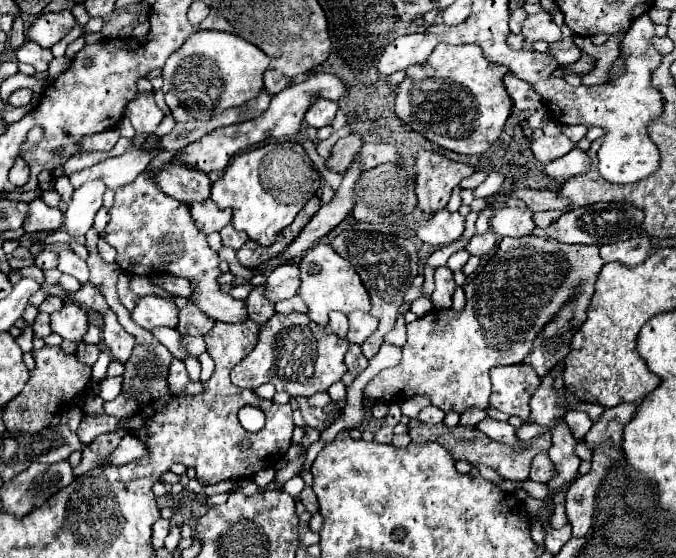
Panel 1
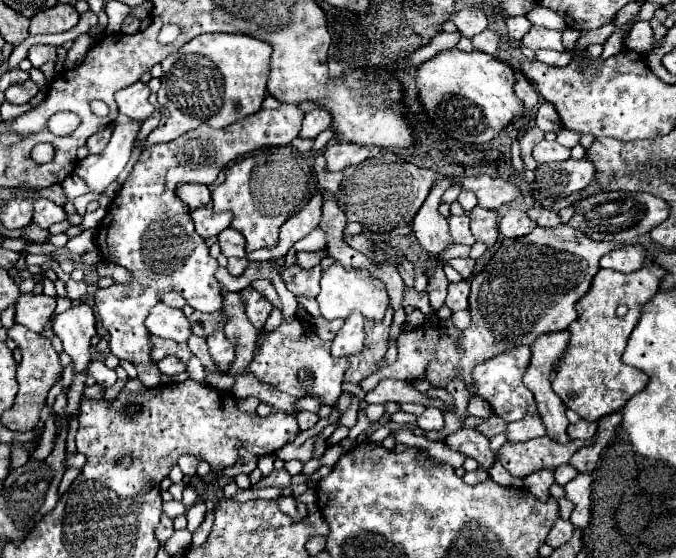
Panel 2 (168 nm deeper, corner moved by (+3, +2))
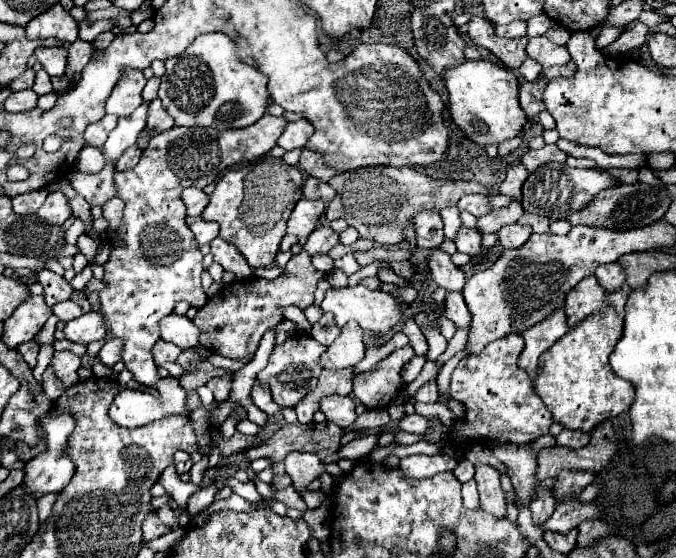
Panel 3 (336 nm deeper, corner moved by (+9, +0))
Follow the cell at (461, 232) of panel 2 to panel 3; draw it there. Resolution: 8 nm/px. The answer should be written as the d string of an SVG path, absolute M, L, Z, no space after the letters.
M462 226L456 236L456 248L458 252L464 252L468 256L478 256L482 252L482 234L478 230Z

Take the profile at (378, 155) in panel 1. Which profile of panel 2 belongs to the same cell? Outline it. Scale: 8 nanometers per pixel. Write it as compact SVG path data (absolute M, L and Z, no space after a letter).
M338 142L324 150L328 170L344 170L348 166L356 166L356 164L364 162L368 158L368 154L370 154L368 146L360 146L360 144L352 144L352 142Z

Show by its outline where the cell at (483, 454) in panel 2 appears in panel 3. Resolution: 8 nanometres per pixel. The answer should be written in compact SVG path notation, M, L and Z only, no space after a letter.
M476 466L476 476L474 476L480 492L480 508L496 518L506 518L506 494L500 486L500 476L492 466Z

